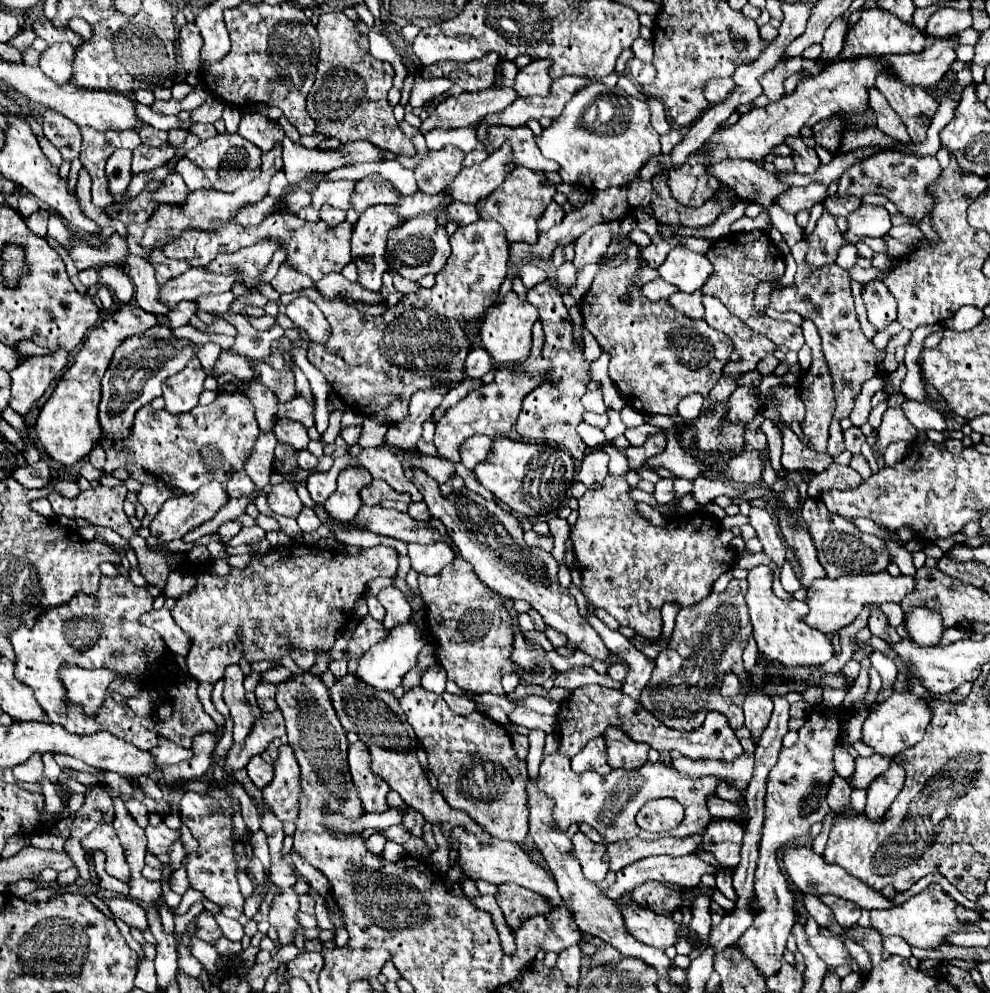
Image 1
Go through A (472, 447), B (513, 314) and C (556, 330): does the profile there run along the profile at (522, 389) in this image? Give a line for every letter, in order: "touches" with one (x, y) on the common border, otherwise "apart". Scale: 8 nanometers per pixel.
A: touches (467, 438)
B: touches (507, 363)
C: touches (531, 390)

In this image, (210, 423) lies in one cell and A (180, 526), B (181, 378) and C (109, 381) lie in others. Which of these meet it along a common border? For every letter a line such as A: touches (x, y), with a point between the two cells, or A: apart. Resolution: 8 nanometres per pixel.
A: touches (205, 485)
B: touches (179, 414)
C: touches (132, 424)

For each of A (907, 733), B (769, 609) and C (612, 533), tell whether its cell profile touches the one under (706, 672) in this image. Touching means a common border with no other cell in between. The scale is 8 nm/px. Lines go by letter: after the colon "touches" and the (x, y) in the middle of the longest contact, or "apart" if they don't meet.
A: apart
B: touches (748, 612)
C: touches (697, 602)

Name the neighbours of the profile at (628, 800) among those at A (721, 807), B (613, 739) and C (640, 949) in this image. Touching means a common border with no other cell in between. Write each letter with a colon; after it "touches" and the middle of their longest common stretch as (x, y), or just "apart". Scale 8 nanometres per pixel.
A: touches (706, 805)
B: touches (629, 769)
C: touches (551, 808)

